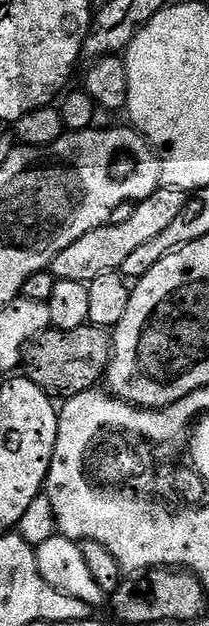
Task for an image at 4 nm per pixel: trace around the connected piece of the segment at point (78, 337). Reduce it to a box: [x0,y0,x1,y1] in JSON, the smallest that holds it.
[23,325,113,400]

